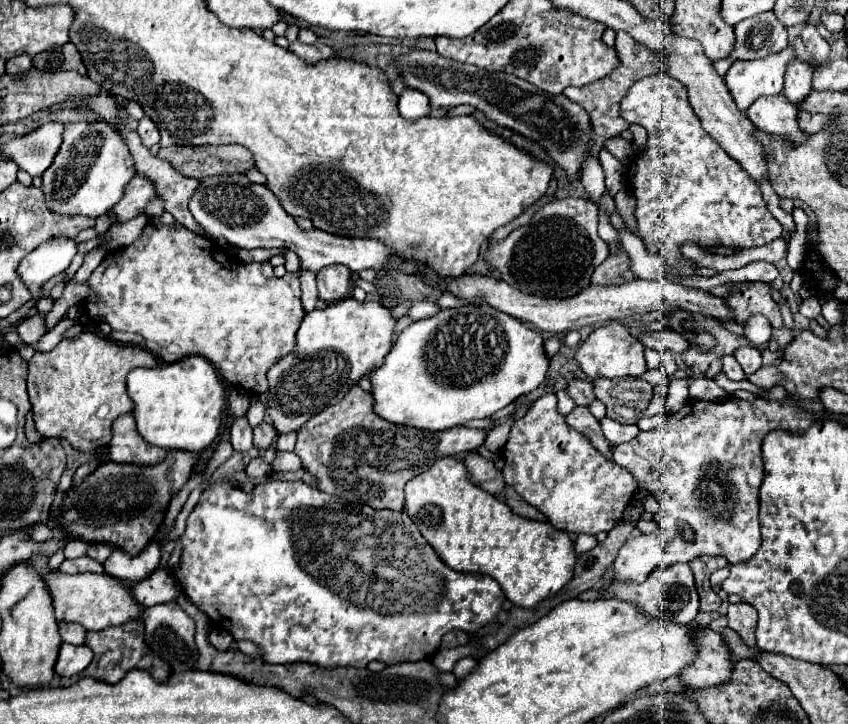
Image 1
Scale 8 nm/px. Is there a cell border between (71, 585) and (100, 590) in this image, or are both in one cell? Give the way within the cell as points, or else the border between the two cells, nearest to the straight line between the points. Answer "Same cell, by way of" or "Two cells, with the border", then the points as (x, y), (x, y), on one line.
Same cell, by way of (99, 588)

